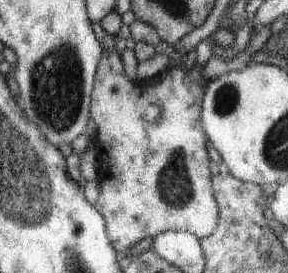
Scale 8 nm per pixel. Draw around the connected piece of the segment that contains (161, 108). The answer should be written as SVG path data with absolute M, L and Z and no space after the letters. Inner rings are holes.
M114 45L103 49L89 105L90 115L96 122L97 127L93 144L97 147L98 151L97 161L99 166L97 167L97 181L100 185L100 197L98 197L98 201L93 206L104 218L108 237L117 253L126 254L126 251L132 245L136 245L138 241L142 241L142 239L154 239L162 231L187 231L201 240L202 238L210 237L214 233L214 229L217 229L219 213L213 195L212 177L210 177L210 171L208 171L208 167L210 167L210 161L208 161L209 150L206 147L206 137L204 137L202 123L200 123L200 103L202 103L202 97L204 97L204 91L208 84L208 81L204 80L202 73L203 69L198 69L198 67L194 67L190 73L186 73L180 66L171 66L162 75L162 79L156 85L148 84L146 89L140 89L140 87L134 87L130 83L130 79L126 77L122 58Z

